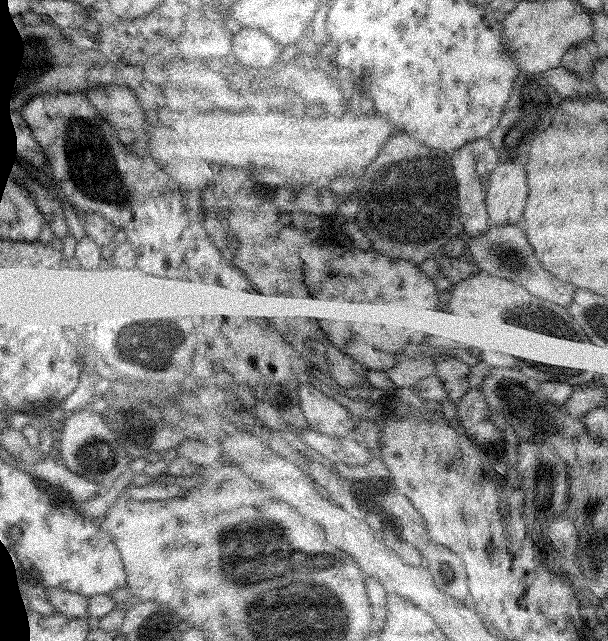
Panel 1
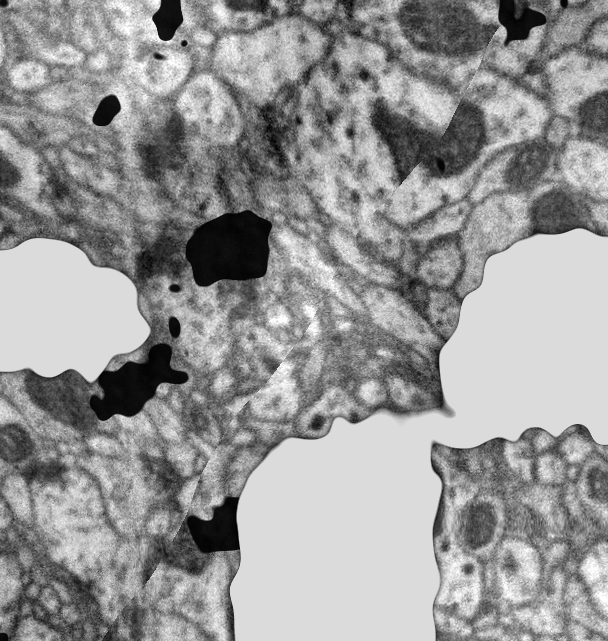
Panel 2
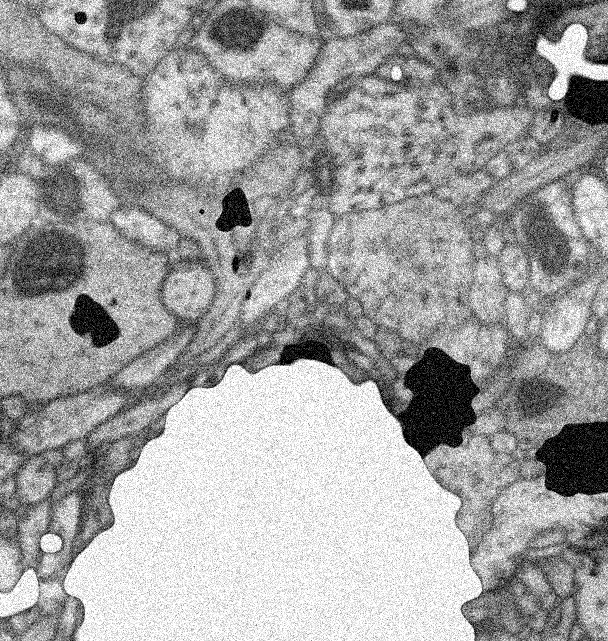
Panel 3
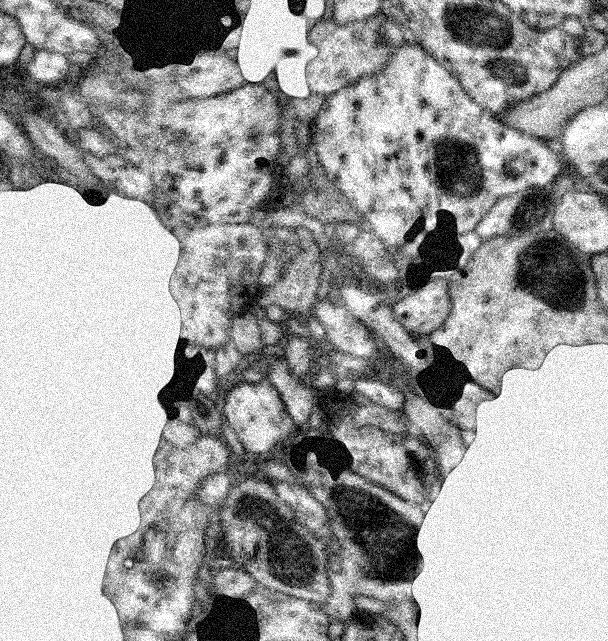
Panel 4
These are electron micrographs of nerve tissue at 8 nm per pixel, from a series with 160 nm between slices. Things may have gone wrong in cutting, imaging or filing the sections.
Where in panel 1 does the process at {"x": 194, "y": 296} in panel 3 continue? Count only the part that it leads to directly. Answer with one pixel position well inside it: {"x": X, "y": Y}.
{"x": 508, "y": 191}

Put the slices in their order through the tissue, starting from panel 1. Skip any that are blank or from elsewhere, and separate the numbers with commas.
1, 2, 4, 3

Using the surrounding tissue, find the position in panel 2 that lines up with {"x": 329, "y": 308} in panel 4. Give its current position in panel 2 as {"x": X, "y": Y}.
{"x": 343, "y": 273}

